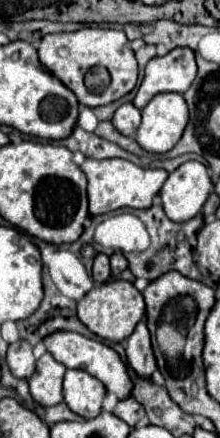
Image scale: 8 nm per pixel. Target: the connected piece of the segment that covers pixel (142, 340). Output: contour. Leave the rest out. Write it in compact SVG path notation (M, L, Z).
M145 319L135 327L133 335L127 339L127 363L129 367L141 377L141 379L149 379L153 375L153 371L157 369L157 361L151 349L151 339L149 339L149 329L145 325Z

